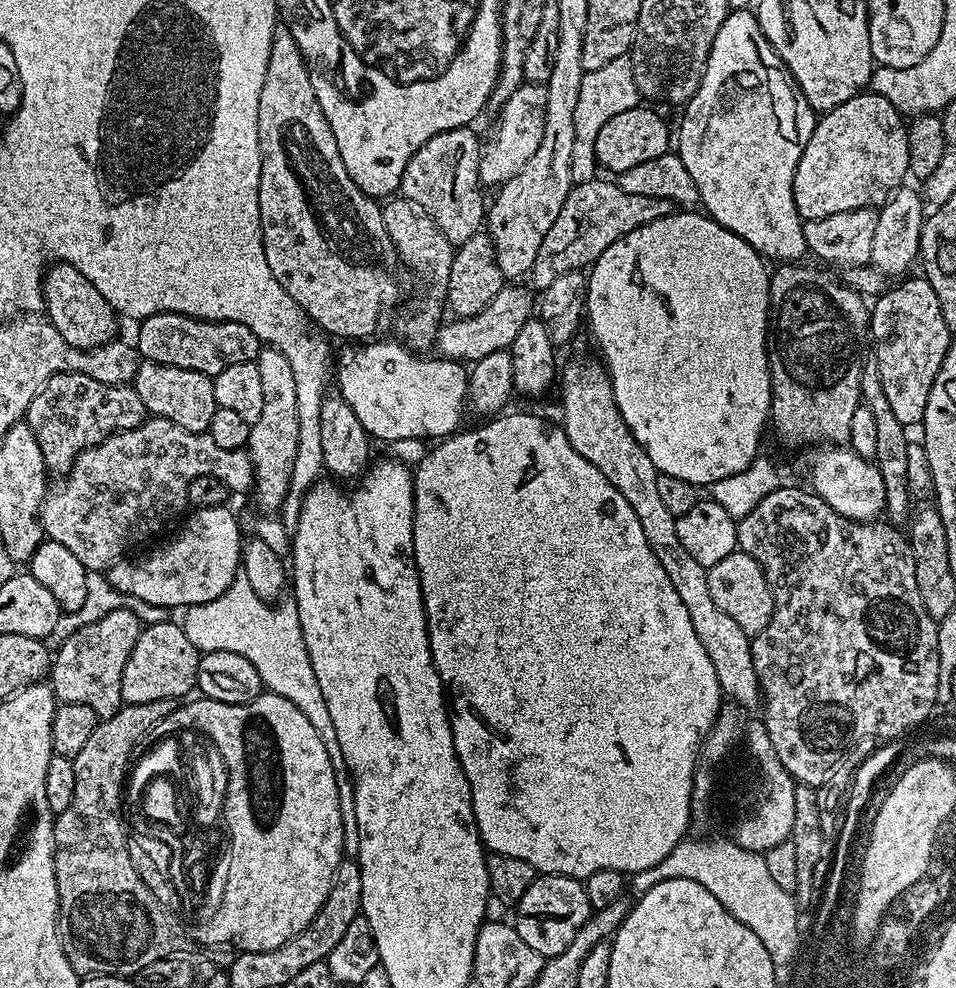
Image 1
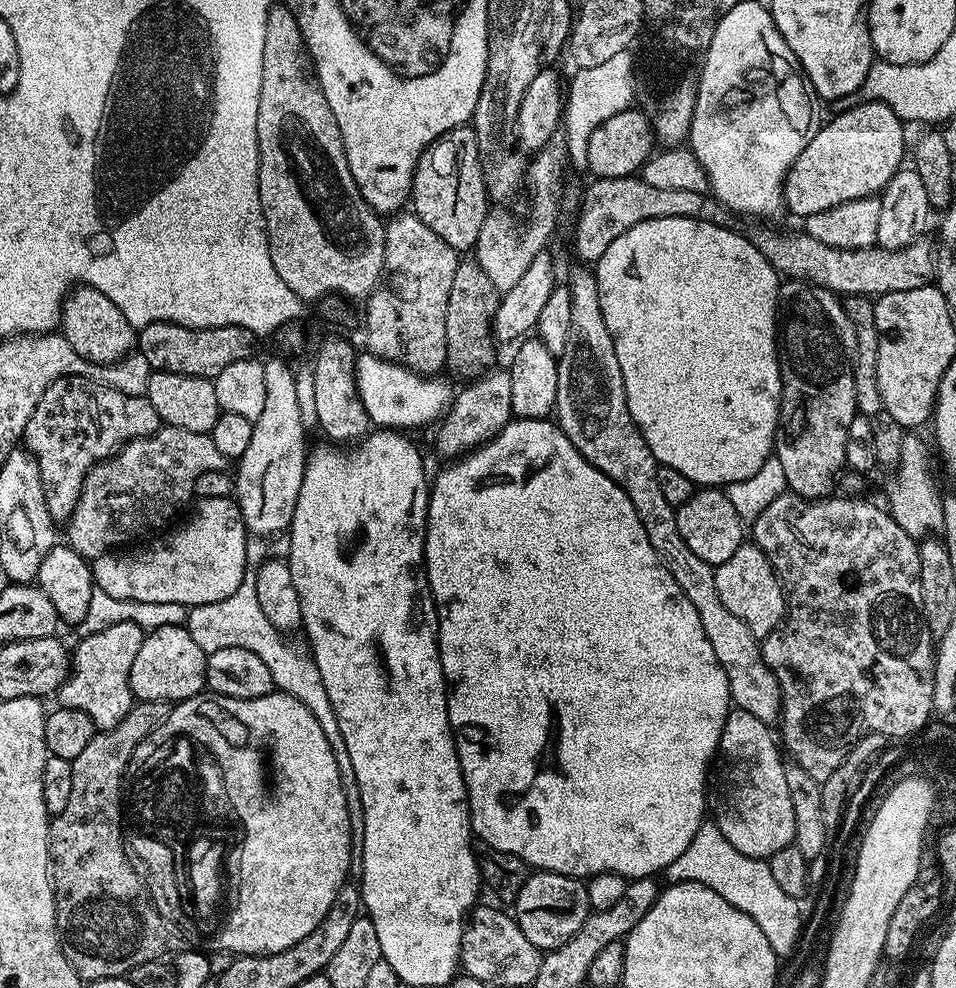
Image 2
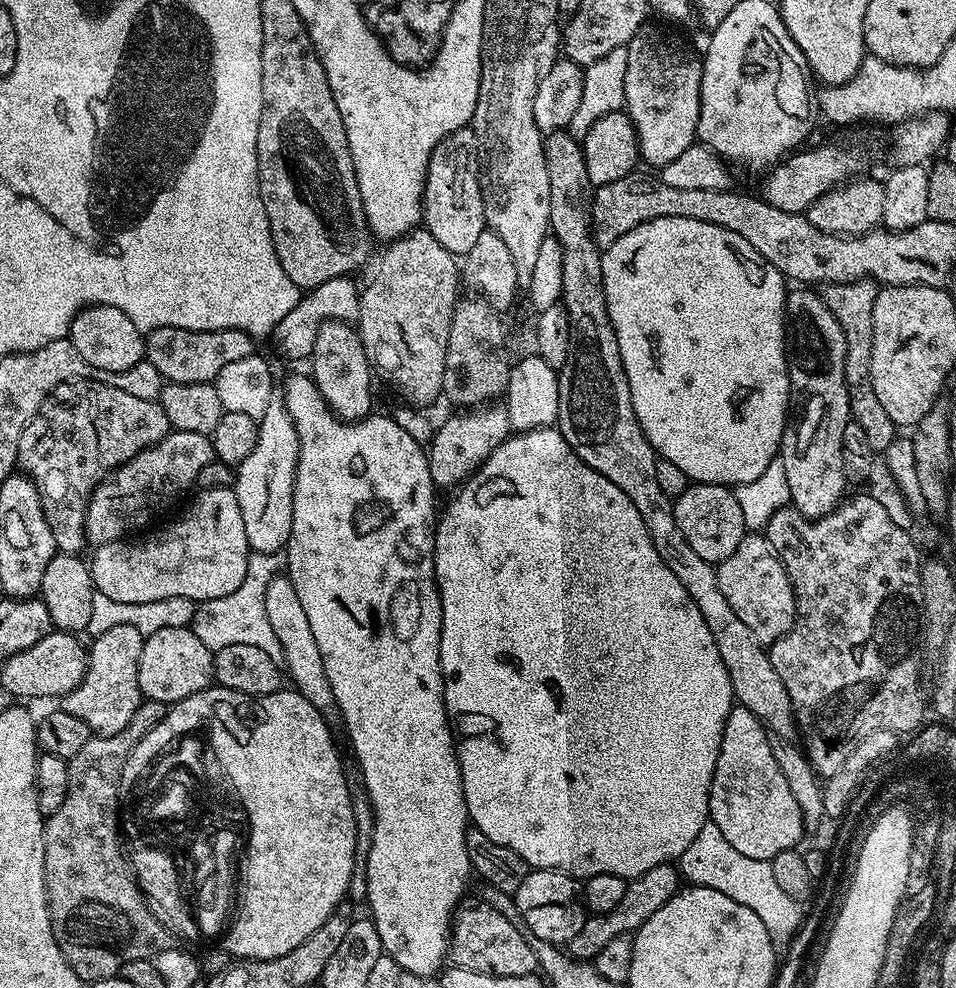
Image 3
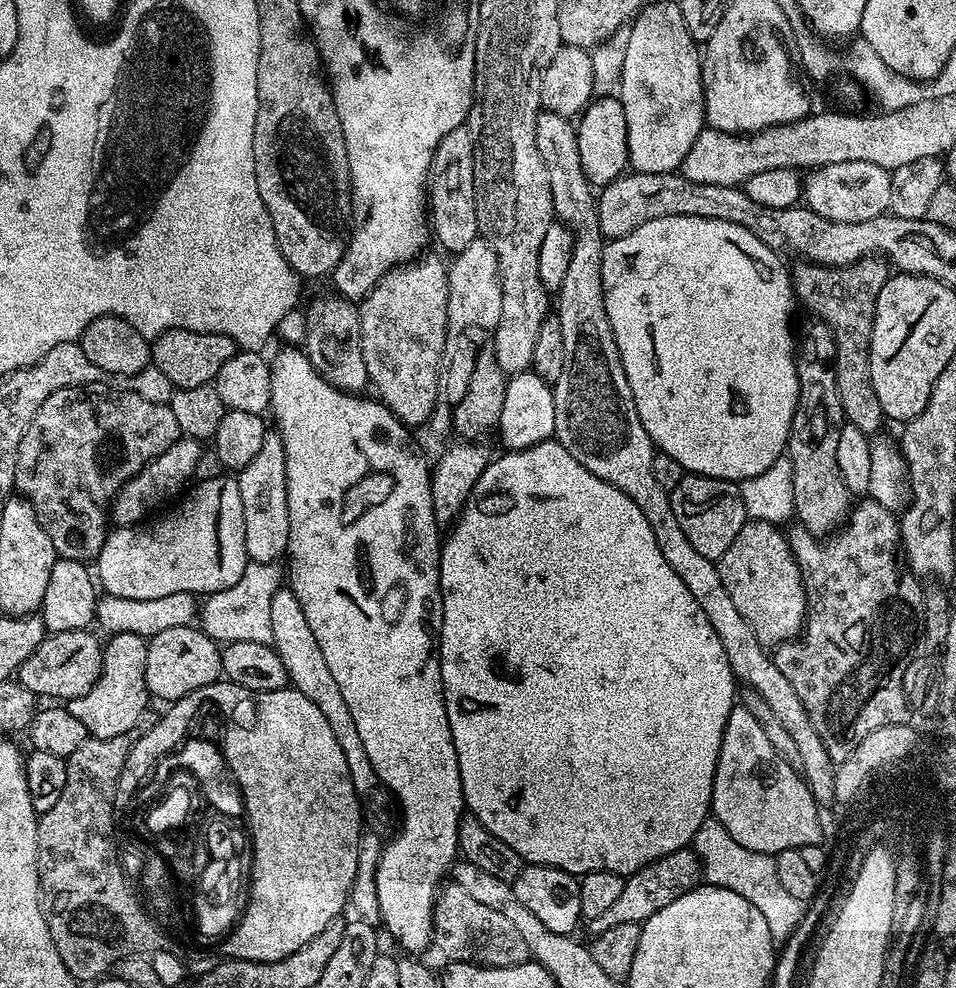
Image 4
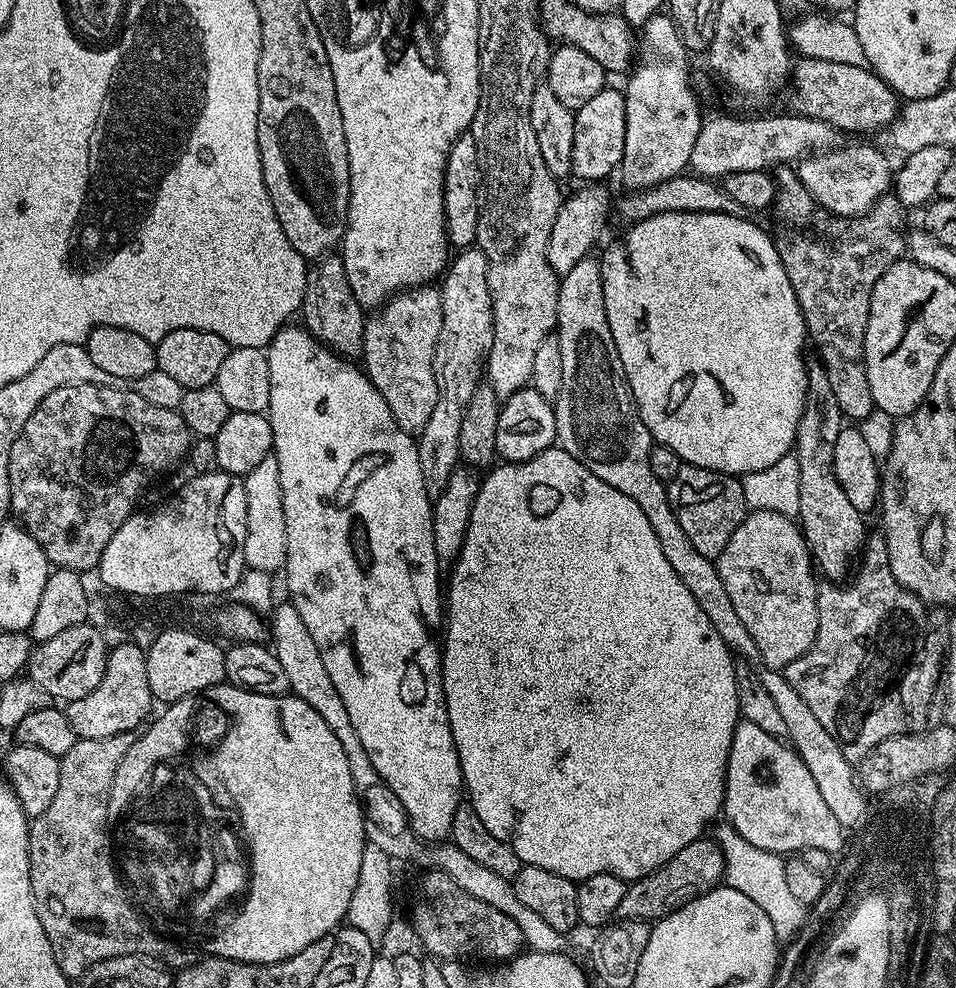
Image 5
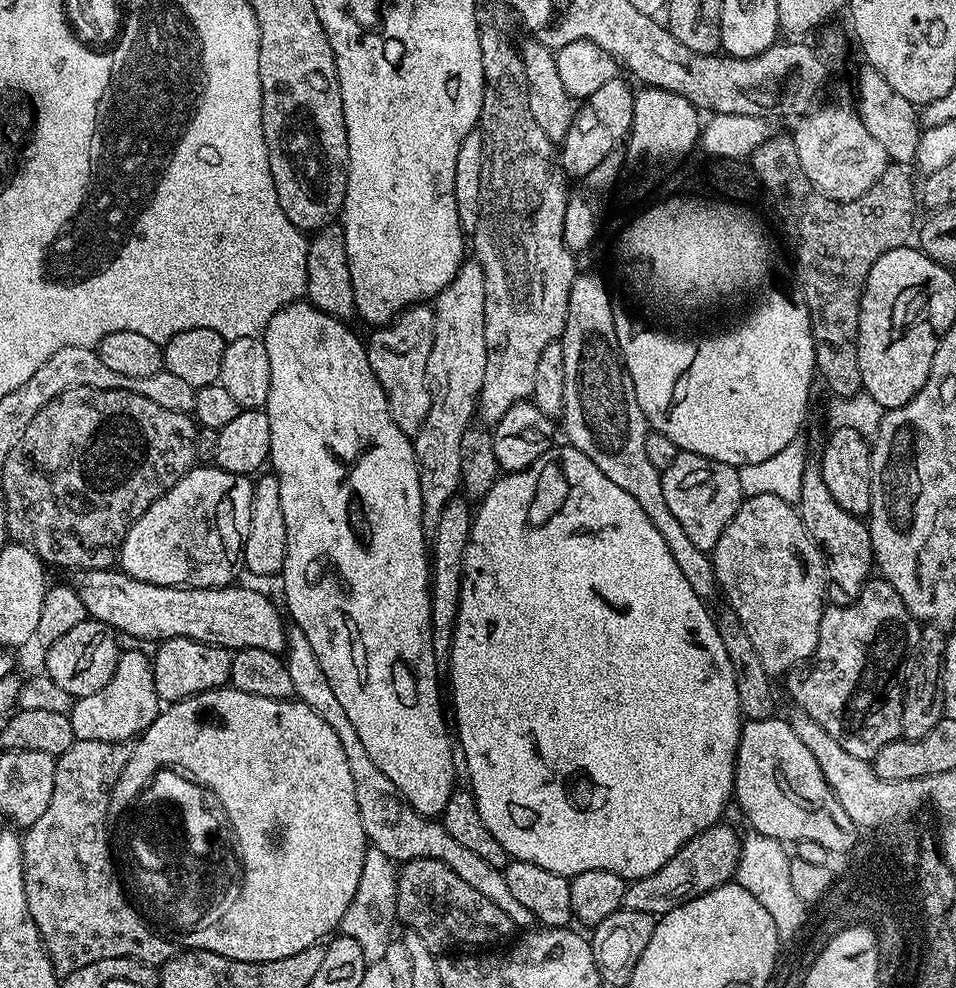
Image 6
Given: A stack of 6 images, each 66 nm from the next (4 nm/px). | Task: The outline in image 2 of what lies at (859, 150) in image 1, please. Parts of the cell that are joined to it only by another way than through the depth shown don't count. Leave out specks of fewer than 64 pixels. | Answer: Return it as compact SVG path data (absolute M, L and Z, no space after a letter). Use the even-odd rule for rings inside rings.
M864 100L845 112L840 112L829 124L815 129L802 154L794 162L794 166L784 179L784 202L787 211L792 211L797 218L822 214L822 210L830 210L834 206L842 206L842 202L861 200L867 196L876 196L883 192L884 187L900 171L906 160L906 144L904 148L905 121L877 100Z

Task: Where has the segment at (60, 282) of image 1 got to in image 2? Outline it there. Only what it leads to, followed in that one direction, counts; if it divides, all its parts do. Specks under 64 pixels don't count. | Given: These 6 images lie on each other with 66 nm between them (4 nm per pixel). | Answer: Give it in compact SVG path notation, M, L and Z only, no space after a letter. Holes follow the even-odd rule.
M87 286L73 287L64 297L58 328L78 355L95 364L117 364L138 344L137 329L126 322L126 314L122 314L106 294Z

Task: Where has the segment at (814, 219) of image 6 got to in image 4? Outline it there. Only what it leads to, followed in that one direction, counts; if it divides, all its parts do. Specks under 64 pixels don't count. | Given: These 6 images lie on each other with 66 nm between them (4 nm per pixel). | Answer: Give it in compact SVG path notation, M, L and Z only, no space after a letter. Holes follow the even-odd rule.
M865 258L846 268L825 268L823 264L807 262L793 264L796 265L791 265L790 275L795 299L804 303L808 314L826 325L834 340L834 382L838 382L838 398L842 402L844 419L871 438L886 424L878 394L874 394L874 386L870 382L870 338L874 330L878 290L882 290L888 281L890 265L883 258Z

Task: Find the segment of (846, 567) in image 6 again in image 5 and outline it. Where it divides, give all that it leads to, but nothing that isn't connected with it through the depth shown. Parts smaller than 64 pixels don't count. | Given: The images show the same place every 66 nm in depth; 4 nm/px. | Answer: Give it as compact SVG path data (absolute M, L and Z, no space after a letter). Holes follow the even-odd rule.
M819 359L807 361L806 378L808 389L794 445L794 455L798 458L798 523L819 571L823 575L825 572L828 575L825 577L831 581L840 582L853 571L854 561L866 543L865 517L854 510L834 474L834 442L838 442L842 413L834 390L830 390L830 378L826 378L826 370Z

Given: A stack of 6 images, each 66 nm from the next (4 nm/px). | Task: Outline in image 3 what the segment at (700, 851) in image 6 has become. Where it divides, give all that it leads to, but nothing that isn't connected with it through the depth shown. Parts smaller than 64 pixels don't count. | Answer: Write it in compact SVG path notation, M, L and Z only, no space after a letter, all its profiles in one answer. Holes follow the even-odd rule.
M667 863L654 866L654 870L646 870L646 874L628 881L626 895L618 901L618 906L614 906L614 910L610 910L604 916L589 915L585 919L582 930L578 930L578 934L574 934L572 939L571 955L578 961L595 961L598 950L602 950L602 946L606 946L610 938L635 933L637 928L641 928L660 907L670 902L670 898L676 895L678 891L676 880L678 881L677 869L671 863Z

